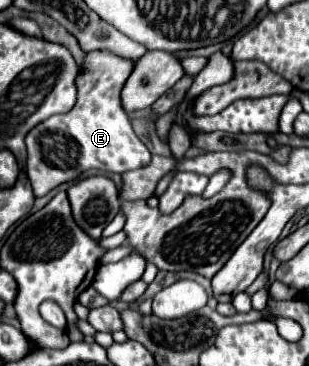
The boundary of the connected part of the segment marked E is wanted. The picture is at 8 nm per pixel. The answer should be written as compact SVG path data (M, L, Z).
M108 50L88 52L84 68L76 78L76 106L66 114L56 114L40 122L26 136L26 174L32 182L36 196L48 194L58 184L70 182L90 168L122 174L148 166L152 154L138 140L128 116L120 106L120 90L128 80L130 72L132 62L126 58L120 58Z

